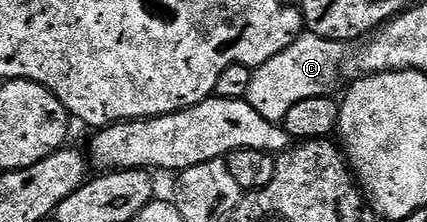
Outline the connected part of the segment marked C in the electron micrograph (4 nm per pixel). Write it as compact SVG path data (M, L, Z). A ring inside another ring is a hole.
M307 31L300 34L286 51L278 51L274 59L257 65L252 70L250 89L247 100L262 115L262 119L282 123L286 119L286 111L294 107L294 103L302 103L302 99L314 99L335 94L336 84L340 81L340 68L348 57L349 46L342 41L322 39Z

